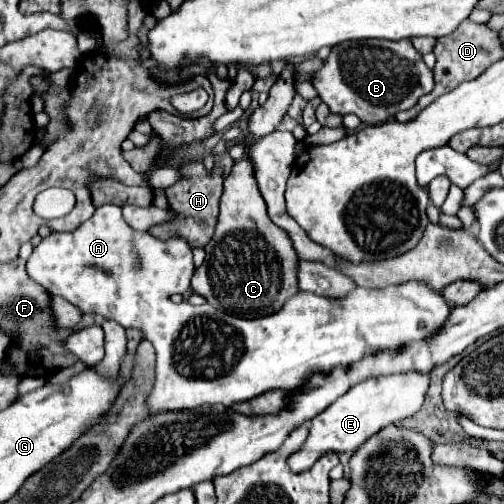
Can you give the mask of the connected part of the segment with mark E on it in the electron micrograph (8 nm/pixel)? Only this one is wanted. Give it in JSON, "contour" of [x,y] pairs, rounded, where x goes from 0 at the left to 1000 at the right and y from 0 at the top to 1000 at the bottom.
{"contour":[[[800,738],[800,742],[772,742],[772,746],[748,746],[728,750],[688,774],[677,790],[669,790],[641,821],[629,821],[617,833],[617,857],[605,877],[605,885],[573,909],[573,925],[581,937],[601,937],[617,929],[629,909],[649,897],[677,897],[677,893],[704,893],[712,889],[736,861],[748,861],[772,841],[788,841],[804,829],[815,829],[843,794],[851,766],[851,742],[831,738]]]}

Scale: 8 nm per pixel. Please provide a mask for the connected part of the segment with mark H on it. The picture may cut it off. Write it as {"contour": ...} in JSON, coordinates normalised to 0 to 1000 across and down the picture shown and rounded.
{"contour":[[[387,317],[387,321],[359,325],[355,345],[359,345],[359,361],[339,369],[339,385],[331,385],[331,401],[339,405],[347,433],[339,433],[339,440],[304,448],[296,460],[312,472],[363,468],[363,472],[371,472],[379,492],[407,488],[427,460],[427,440],[431,440],[431,425],[435,425],[435,393],[438,393],[438,377],[442,377],[442,337],[435,329],[427,329],[419,341],[411,341],[403,321]]]}

